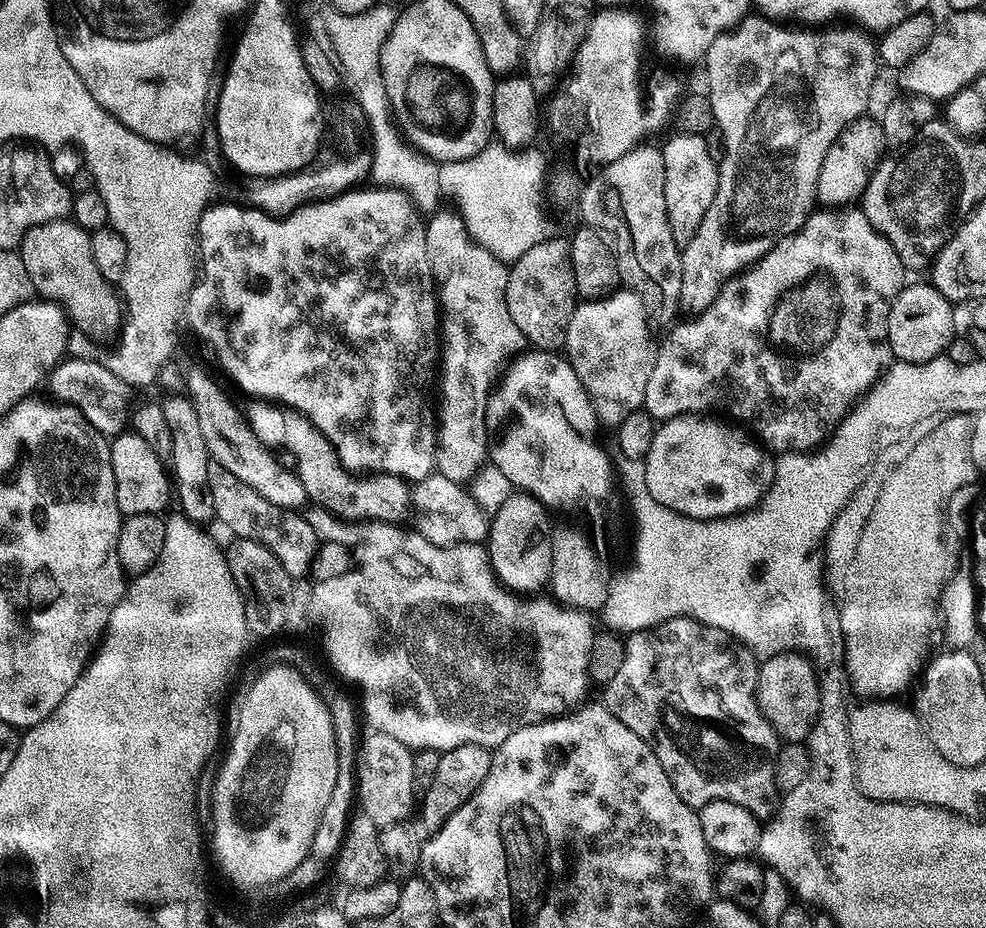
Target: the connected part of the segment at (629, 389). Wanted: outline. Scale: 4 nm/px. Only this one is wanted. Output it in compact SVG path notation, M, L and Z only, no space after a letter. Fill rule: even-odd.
M617 290L602 300L584 300L577 303L574 314L570 314L563 351L568 365L574 374L578 374L578 382L582 382L601 425L619 426L623 420L630 418L630 414L643 409L646 386L650 383L658 347L657 341L652 341L652 331L654 328L648 319L646 306L642 306L642 298L638 298L638 294L631 290Z

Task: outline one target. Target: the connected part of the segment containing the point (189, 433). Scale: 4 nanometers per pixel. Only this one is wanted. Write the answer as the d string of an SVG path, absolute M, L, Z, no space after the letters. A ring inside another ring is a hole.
M168 394L160 404L162 414L166 418L166 426L170 426L172 451L170 453L170 470L174 475L174 492L180 496L183 515L189 518L200 518L200 515L210 508L208 494L208 465L210 457L206 448L206 441L202 438L201 426L194 402L185 394ZM179 395L179 396L178 396Z

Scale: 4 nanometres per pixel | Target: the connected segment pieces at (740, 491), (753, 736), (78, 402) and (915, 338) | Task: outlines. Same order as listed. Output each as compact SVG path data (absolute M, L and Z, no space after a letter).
M687 412L684 416L663 421L657 427L654 442L650 442L650 450L643 462L646 490L650 490L650 494L654 494L654 498L667 508L699 520L720 520L724 516L734 516L738 512L746 512L756 507L768 493L768 487L772 485L776 473L773 453L757 443L743 427L716 414L695 412Z
M675 616L652 628L643 628L641 632L633 632L624 640L624 661L618 674L614 674L614 678L610 678L610 682L603 685L602 703L610 710L610 714L614 714L614 718L618 718L618 722L630 726L630 730L634 730L634 734L638 734L638 738L642 738L654 750L658 762L662 762L662 770L666 770L682 802L698 810L706 806L706 802L729 800L738 802L738 806L746 806L746 810L750 810L757 818L766 818L771 813L776 755L781 750L782 741L770 726L770 722L760 713L760 704L756 701L756 683L759 677L757 653L740 643L735 636L731 636L721 628L712 628L711 625L704 624L692 616Z
M90 358L63 359L52 369L48 380L55 394L53 397L79 409L100 433L114 438L127 429L132 418L134 388L108 370L103 361Z
M931 282L912 284L900 289L892 301L888 315L888 341L893 357L921 364L930 362L936 356L947 353L948 344L957 335L956 316L952 313L953 301L948 300Z

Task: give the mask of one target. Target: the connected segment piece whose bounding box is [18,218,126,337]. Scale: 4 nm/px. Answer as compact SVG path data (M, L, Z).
M71 219L34 226L22 238L18 254L26 274L30 274L35 295L60 305L75 327L77 324L88 336L115 337L121 331L126 316L121 293L94 266L91 235Z

